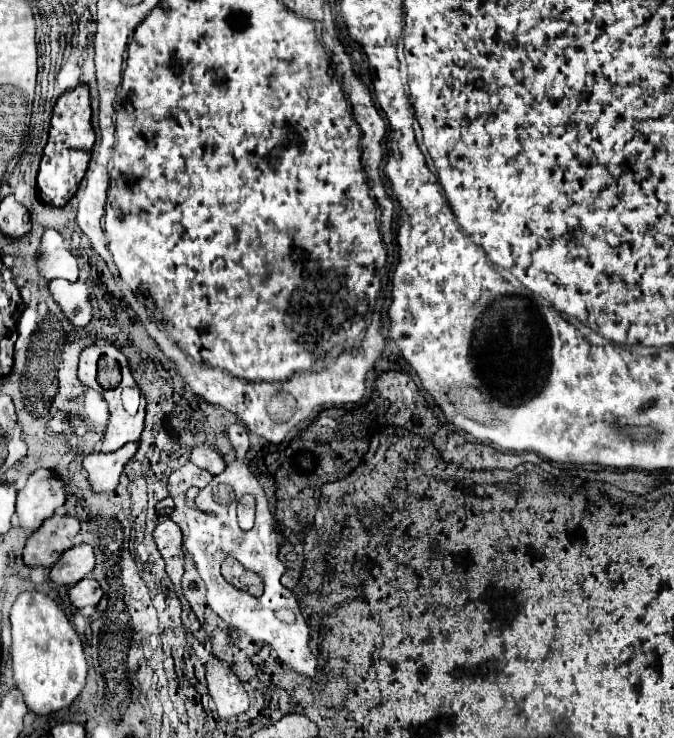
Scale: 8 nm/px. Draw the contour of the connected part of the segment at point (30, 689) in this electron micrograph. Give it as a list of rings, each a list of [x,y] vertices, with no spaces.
[[[37,590],[23,592],[11,608],[11,634],[13,680],[25,696],[29,710],[37,716],[47,716],[71,706],[85,686],[87,662],[83,644],[63,610]]]

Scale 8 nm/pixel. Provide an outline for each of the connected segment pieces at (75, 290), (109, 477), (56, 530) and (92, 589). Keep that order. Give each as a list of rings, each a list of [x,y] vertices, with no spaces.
[[[51,280],[49,292],[55,300],[55,304],[61,308],[65,318],[75,326],[83,328],[91,320],[91,304],[85,282],[67,282],[67,280]]]
[[[137,442],[115,450],[113,454],[89,454],[83,458],[83,470],[87,472],[93,492],[113,492],[119,484],[119,476],[129,458],[137,452]]]
[[[51,516],[47,518],[39,530],[35,530],[23,550],[25,566],[45,566],[51,568],[59,556],[69,550],[71,538],[79,532],[79,520],[73,516]]]
[[[83,578],[81,582],[69,588],[69,600],[75,608],[95,606],[101,600],[101,596],[103,596],[103,590],[93,578]]]

